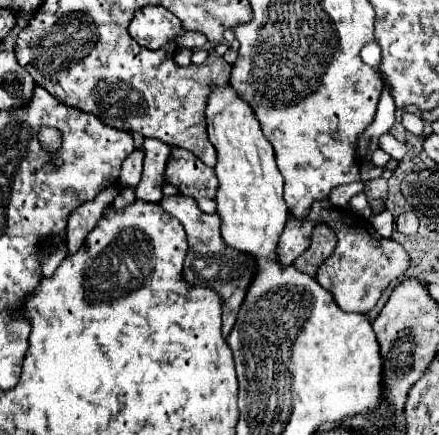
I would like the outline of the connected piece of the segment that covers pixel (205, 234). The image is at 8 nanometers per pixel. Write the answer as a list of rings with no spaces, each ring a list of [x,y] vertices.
[[[177,195],[177,197],[165,197],[161,201],[161,207],[173,215],[175,219],[179,219],[185,227],[187,233],[187,243],[189,243],[189,251],[185,257],[185,267],[183,267],[183,277],[189,285],[193,287],[207,287],[213,289],[219,297],[221,297],[221,305],[223,305],[223,337],[229,335],[237,311],[241,307],[241,299],[245,297],[245,287],[249,285],[249,279],[253,277],[253,259],[249,259],[247,255],[241,255],[239,251],[229,251],[229,247],[225,247],[225,243],[221,243],[221,233],[217,231],[217,215],[207,215],[203,211],[199,211],[197,203],[189,197]]]

